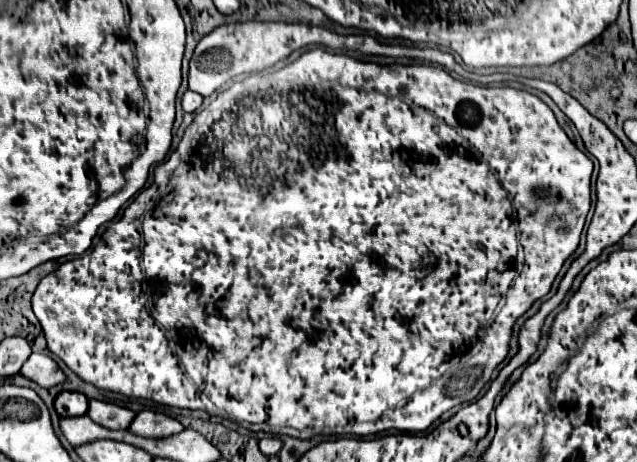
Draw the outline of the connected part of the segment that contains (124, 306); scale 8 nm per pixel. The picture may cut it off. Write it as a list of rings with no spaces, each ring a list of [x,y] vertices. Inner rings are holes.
[[[311,49],[311,51],[305,51],[305,53],[303,53],[303,55],[301,55],[301,57],[299,57],[299,59],[295,59],[295,61],[293,61],[293,63],[289,63],[289,65],[285,65],[285,67],[283,67],[283,69],[279,69],[279,71],[273,71],[273,73],[263,73],[263,75],[251,75],[251,77],[247,77],[247,79],[243,79],[243,81],[239,81],[239,83],[233,83],[233,85],[231,85],[231,87],[229,87],[229,89],[225,89],[225,91],[221,91],[221,93],[219,93],[219,95],[217,95],[217,99],[215,99],[215,101],[213,101],[213,103],[211,103],[211,105],[209,105],[209,107],[207,107],[207,109],[203,109],[203,111],[199,111],[199,113],[197,113],[197,115],[195,115],[195,119],[193,119],[193,123],[191,123],[191,125],[189,125],[189,127],[187,127],[187,129],[185,129],[185,135],[183,135],[183,139],[181,139],[181,143],[179,143],[179,147],[177,147],[177,149],[175,149],[175,151],[173,151],[173,153],[171,153],[171,155],[169,155],[169,159],[167,159],[167,161],[163,161],[163,163],[159,163],[159,165],[157,165],[157,167],[155,167],[155,177],[153,177],[153,183],[151,183],[151,185],[149,185],[149,187],[145,187],[145,189],[143,189],[143,191],[141,191],[141,193],[139,193],[139,195],[137,195],[137,197],[135,197],[135,199],[133,199],[133,201],[131,201],[131,205],[129,205],[129,207],[127,207],[127,209],[125,209],[125,213],[123,213],[123,217],[121,217],[121,219],[119,219],[119,221],[115,221],[115,223],[111,223],[111,225],[109,225],[109,227],[107,227],[107,231],[105,231],[105,233],[103,233],[103,245],[97,245],[97,247],[93,247],[93,251],[89,251],[89,253],[85,253],[85,255],[81,255],[81,257],[79,257],[79,259],[77,259],[77,257],[75,257],[75,259],[71,259],[71,261],[65,261],[65,263],[61,263],[61,265],[59,265],[59,267],[57,267],[57,269],[55,269],[55,271],[53,271],[53,273],[49,273],[49,275],[47,275],[47,277],[43,277],[43,279],[41,279],[41,283],[39,283],[39,287],[37,287],[37,289],[35,289],[35,293],[33,293],[33,313],[35,313],[35,315],[37,315],[37,319],[39,319],[39,323],[41,323],[41,327],[43,327],[43,331],[45,331],[45,339],[47,339],[47,347],[49,347],[49,351],[51,351],[51,353],[55,353],[55,355],[57,355],[57,357],[59,357],[59,359],[61,359],[61,361],[63,361],[63,363],[65,363],[65,365],[67,365],[67,367],[69,367],[69,369],[71,369],[71,371],[73,371],[73,373],[75,373],[75,375],[79,375],[79,377],[81,377],[81,379],[83,379],[83,381],[87,381],[87,383],[91,383],[91,385],[95,385],[95,387],[99,387],[99,389],[105,389],[105,391],[115,391],[115,393],[123,393],[123,395],[127,395],[127,397],[143,397],[143,399],[151,399],[151,401],[155,401],[155,403],[161,403],[161,405],[169,405],[169,407],[181,407],[181,409],[203,409],[203,411],[207,411],[207,413],[209,413],[209,415],[219,415],[219,417],[225,417],[225,419],[231,419],[231,421],[235,421],[235,423],[239,423],[239,425],[241,425],[241,427],[245,427],[245,429],[249,429],[249,431],[255,431],[255,433],[257,433],[257,431],[263,431],[263,433],[277,433],[277,435],[295,435],[295,431],[293,431],[293,433],[291,433],[291,431],[279,431],[279,429],[283,429],[283,427],[293,427],[293,429],[299,429],[299,431],[303,431],[303,429],[325,429],[325,427],[329,427],[329,429],[333,429],[333,427],[347,427],[347,425],[355,425],[355,426],[356,426],[356,425],[357,425],[357,429],[358,429],[358,431],[360,431],[360,432],[361,432],[361,433],[357,433],[357,436],[360,436],[360,437],[364,437],[364,436],[368,436],[368,435],[371,435],[371,434],[378,434],[378,433],[381,433],[381,429],[383,429],[383,431],[387,431],[387,430],[390,430],[390,429],[392,429],[392,430],[397,430],[397,431],[404,431],[404,432],[412,432],[412,433],[418,433],[418,432],[422,432],[422,431],[425,431],[425,429],[427,429],[427,427],[429,427],[429,425],[431,425],[431,423],[433,423],[433,421],[437,421],[437,419],[439,419],[439,417],[441,417],[441,415],[443,415],[443,413],[445,413],[445,411],[449,411],[449,409],[453,409],[453,407],[455,407],[455,405],[461,405],[461,403],[465,403],[465,401],[473,401],[473,399],[475,399],[475,397],[477,397],[477,395],[479,395],[479,391],[481,391],[481,389],[483,389],[483,385],[485,385],[485,383],[487,383],[487,381],[489,381],[489,379],[491,379],[491,373],[493,373],[493,369],[495,369],[495,367],[497,367],[497,365],[499,365],[499,363],[501,363],[501,361],[503,361],[503,359],[505,359],[505,355],[507,355],[507,351],[509,351],[509,335],[511,335],[511,327],[513,327],[513,323],[515,323],[515,321],[517,321],[517,317],[519,317],[519,315],[523,315],[523,313],[525,313],[525,311],[527,311],[527,309],[529,309],[529,307],[531,307],[531,305],[533,305],[533,301],[535,301],[535,299],[539,299],[539,297],[543,297],[543,295],[547,295],[547,291],[549,291],[549,289],[551,289],[551,285],[553,285],[553,279],[555,279],[555,277],[557,277],[557,273],[559,273],[559,271],[561,271],[561,267],[563,267],[563,261],[565,261],[565,259],[567,259],[567,257],[569,257],[569,255],[571,255],[571,253],[573,253],[573,251],[575,251],[575,249],[577,249],[577,245],[579,245],[579,235],[581,235],[581,231],[583,231],[583,225],[585,225],[585,217],[587,217],[587,211],[589,211],[589,207],[591,207],[591,189],[589,189],[589,183],[591,183],[591,173],[593,173],[593,161],[591,161],[591,159],[589,159],[589,157],[587,157],[587,155],[585,155],[585,153],[581,153],[581,151],[579,151],[579,149],[577,149],[577,147],[575,147],[575,143],[573,143],[573,141],[571,141],[571,139],[569,139],[569,137],[567,137],[567,133],[565,133],[565,131],[563,131],[563,129],[561,129],[561,127],[559,127],[559,123],[557,123],[557,119],[555,119],[555,115],[553,115],[553,111],[551,111],[551,109],[549,109],[549,107],[547,107],[547,105],[545,105],[545,103],[543,103],[543,101],[541,101],[541,99],[539,99],[539,97],[535,97],[535,95],[533,95],[533,94],[532,94],[532,93],[530,93],[530,92],[529,92],[529,91],[527,91],[527,90],[525,90],[525,89],[517,89],[517,88],[513,88],[513,87],[511,87],[511,86],[506,86],[506,85],[501,85],[501,86],[494,86],[494,87],[493,87],[493,86],[488,86],[488,87],[487,87],[487,86],[483,86],[483,85],[473,85],[473,83],[471,83],[471,81],[461,81],[461,79],[455,79],[455,77],[451,77],[451,75],[449,75],[449,73],[447,73],[447,71],[445,71],[445,69],[443,69],[443,67],[435,67],[435,65],[389,65],[389,67],[385,67],[385,65],[375,65],[375,63],[365,63],[365,61],[363,61],[363,63],[361,63],[361,61],[357,61],[357,59],[353,59],[353,57],[347,57],[347,55],[337,55],[337,53],[329,53],[329,51],[325,51],[325,49]],[[311,131],[331,131],[331,133],[327,133],[327,135],[329,135],[329,137],[327,137],[327,139],[323,139],[323,135],[319,135],[319,137],[317,137],[317,139],[315,139],[315,137],[313,137],[313,133],[311,133]],[[131,207],[135,207],[135,247],[131,247]],[[417,393],[421,393],[421,395],[423,395],[423,397],[425,397],[425,399],[423,399],[423,401],[411,401],[411,399],[413,399],[413,397],[417,397]]]

